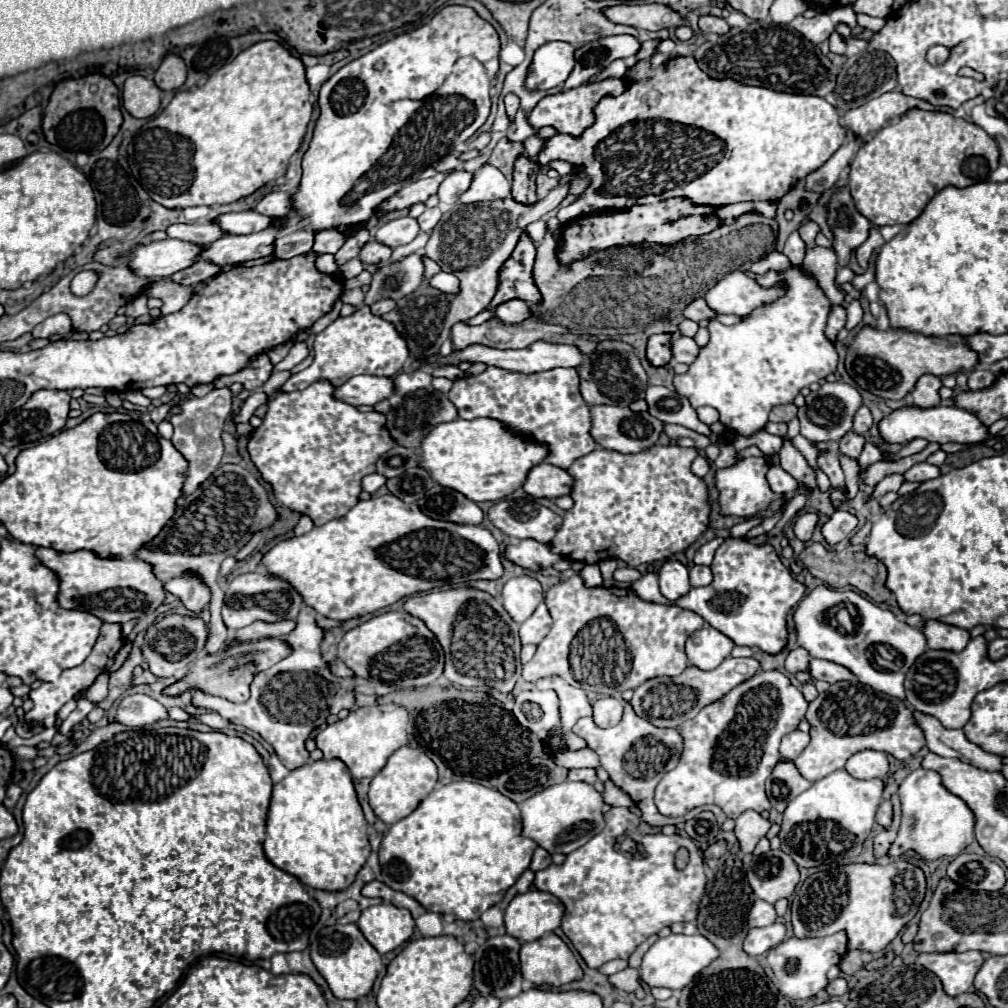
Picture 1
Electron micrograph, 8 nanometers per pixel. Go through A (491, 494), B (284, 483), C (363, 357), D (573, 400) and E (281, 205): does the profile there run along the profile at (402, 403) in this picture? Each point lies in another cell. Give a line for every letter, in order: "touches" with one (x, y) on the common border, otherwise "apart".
A: touches (434, 427)
B: touches (388, 432)
C: apart
D: touches (453, 404)
E: apart

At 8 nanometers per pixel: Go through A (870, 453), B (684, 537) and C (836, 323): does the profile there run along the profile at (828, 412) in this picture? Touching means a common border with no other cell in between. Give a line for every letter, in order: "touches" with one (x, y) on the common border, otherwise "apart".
A: apart
B: apart
C: apart

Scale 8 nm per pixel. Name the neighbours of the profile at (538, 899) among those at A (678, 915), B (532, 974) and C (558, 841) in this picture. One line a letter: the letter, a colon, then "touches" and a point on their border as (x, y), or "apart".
A: touches (557, 899)
B: touches (537, 938)
C: apart

